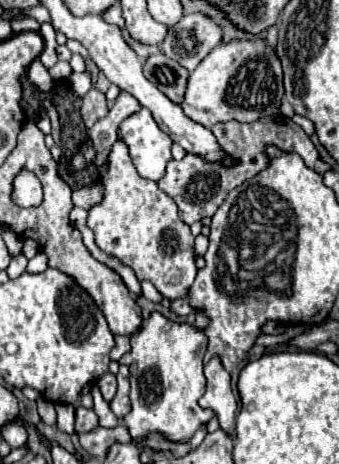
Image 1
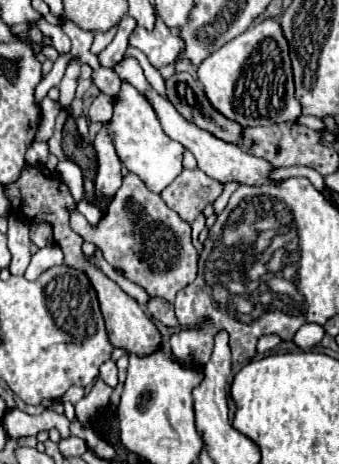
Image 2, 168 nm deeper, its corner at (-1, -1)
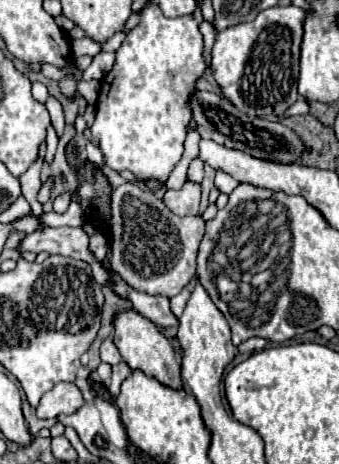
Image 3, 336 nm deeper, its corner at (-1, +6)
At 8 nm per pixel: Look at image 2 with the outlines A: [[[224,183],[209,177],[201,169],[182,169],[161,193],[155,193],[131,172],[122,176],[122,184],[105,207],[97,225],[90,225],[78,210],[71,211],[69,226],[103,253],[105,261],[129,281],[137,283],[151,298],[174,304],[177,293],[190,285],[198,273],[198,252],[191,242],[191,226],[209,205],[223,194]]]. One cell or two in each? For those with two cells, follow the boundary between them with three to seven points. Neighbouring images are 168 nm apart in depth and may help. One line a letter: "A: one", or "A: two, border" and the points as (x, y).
A: two, border (160, 194), (160, 198), (189, 224)

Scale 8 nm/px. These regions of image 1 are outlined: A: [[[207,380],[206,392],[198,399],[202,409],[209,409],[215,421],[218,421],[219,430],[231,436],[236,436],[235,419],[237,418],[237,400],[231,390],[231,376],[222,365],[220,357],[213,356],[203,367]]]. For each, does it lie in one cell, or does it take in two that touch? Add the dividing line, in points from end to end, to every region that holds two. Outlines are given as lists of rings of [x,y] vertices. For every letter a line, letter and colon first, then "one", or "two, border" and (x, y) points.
A: one

